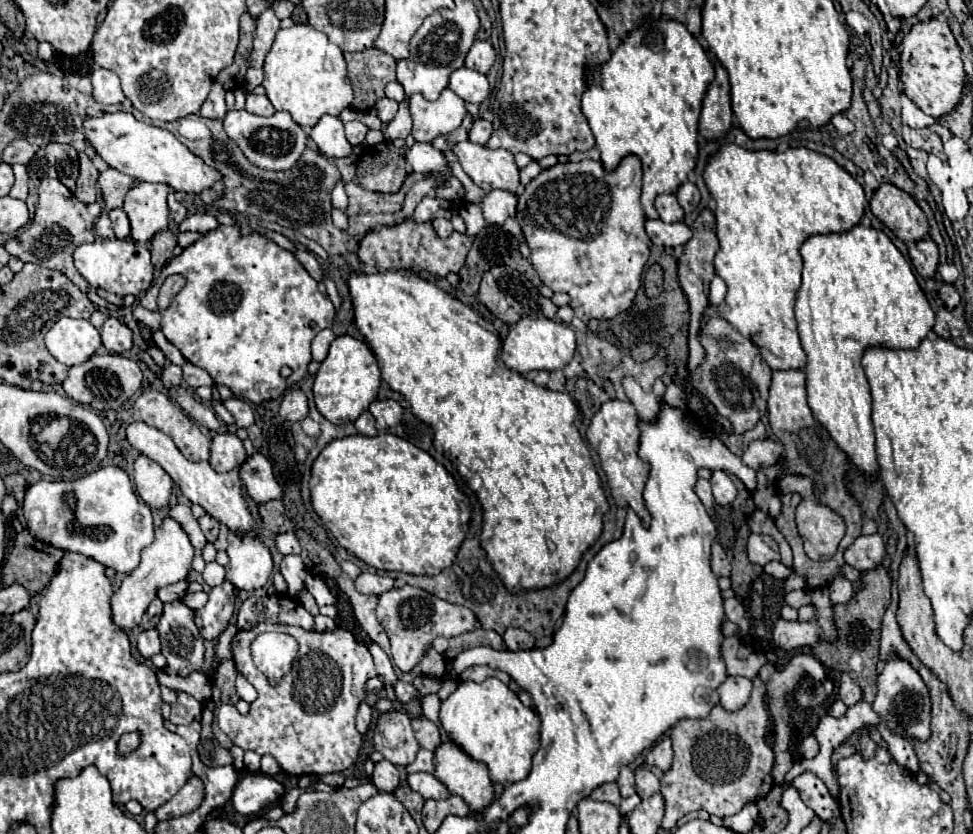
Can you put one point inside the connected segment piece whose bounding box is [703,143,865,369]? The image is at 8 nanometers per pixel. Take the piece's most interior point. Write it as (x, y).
(768, 203)

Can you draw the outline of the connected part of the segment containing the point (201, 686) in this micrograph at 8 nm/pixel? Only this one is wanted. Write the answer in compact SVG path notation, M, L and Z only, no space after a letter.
M159 669L157 679L159 679L161 685L177 689L177 691L185 691L185 693L193 695L201 703L211 699L211 681L199 671L195 671L195 673L187 675L187 677L171 677L163 669Z

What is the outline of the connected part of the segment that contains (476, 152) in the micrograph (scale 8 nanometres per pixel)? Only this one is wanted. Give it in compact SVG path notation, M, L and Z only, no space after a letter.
M463 141L453 147L463 171L485 193L491 189L507 189L515 193L519 187L519 169L507 149L485 149L483 145Z

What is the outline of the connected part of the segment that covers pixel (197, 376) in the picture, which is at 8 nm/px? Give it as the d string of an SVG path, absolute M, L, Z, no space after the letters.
M189 361L183 365L183 381L185 381L191 389L197 389L197 387L201 387L201 385L207 385L207 387L213 385L211 375L209 375L205 369L201 369L201 367L197 367L197 365L189 363Z

